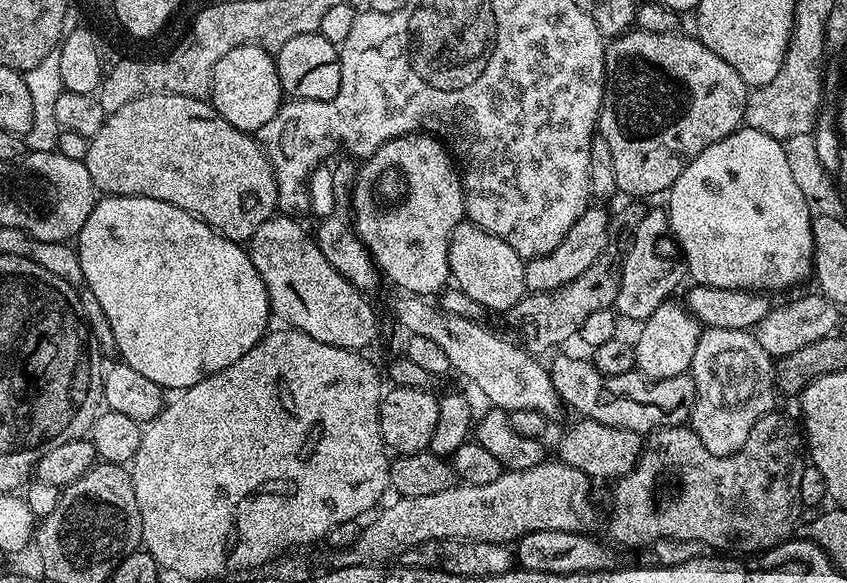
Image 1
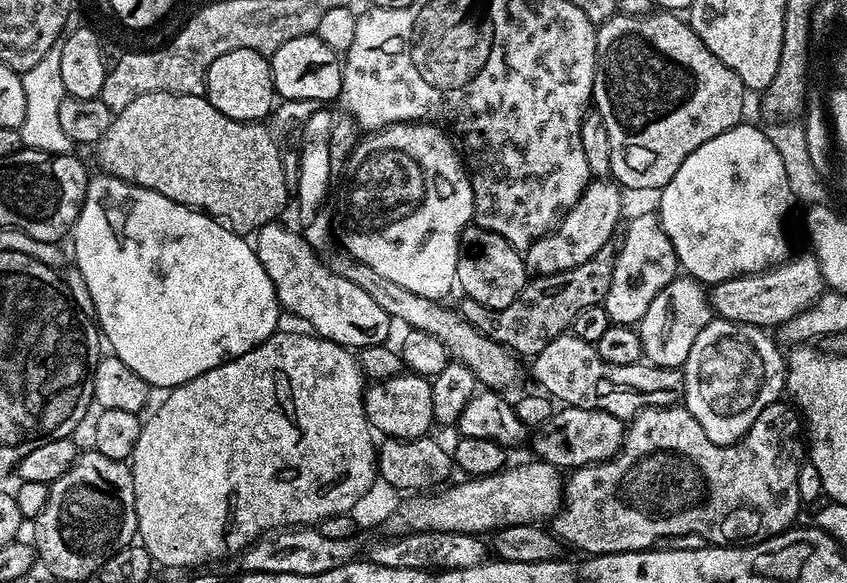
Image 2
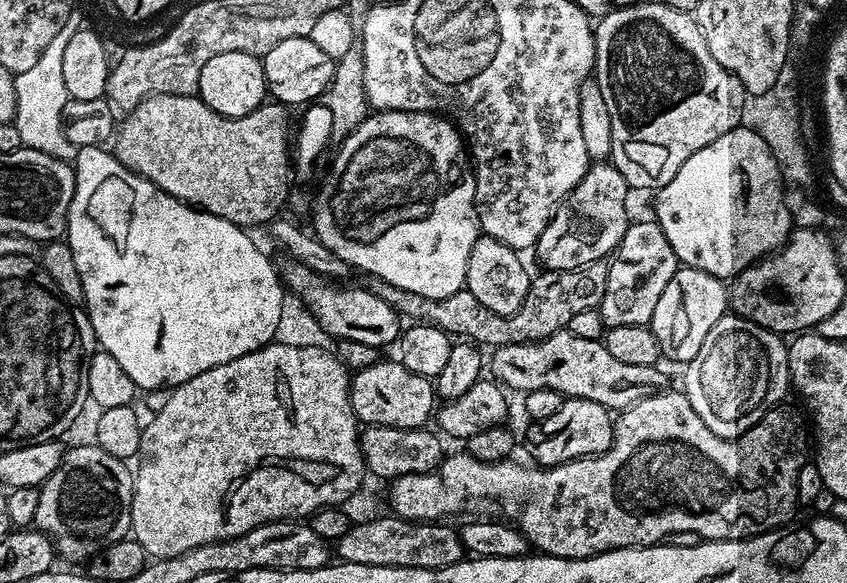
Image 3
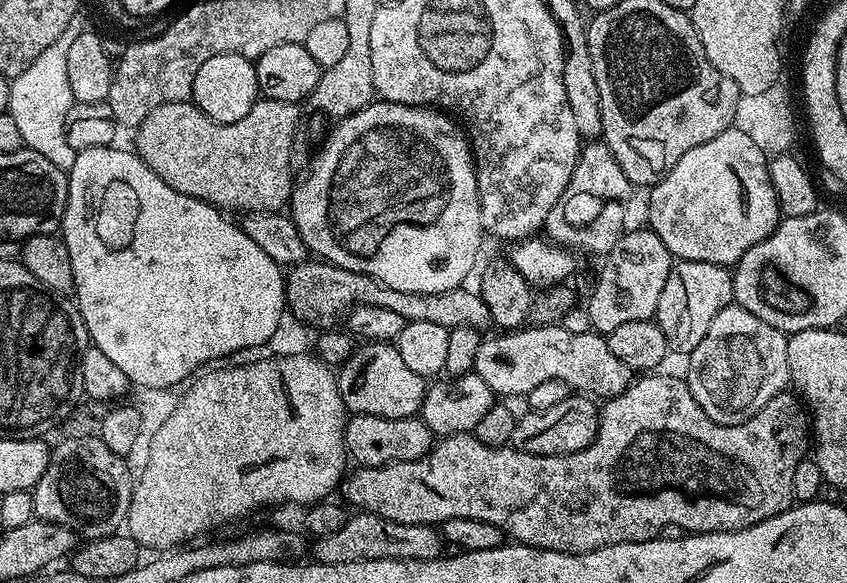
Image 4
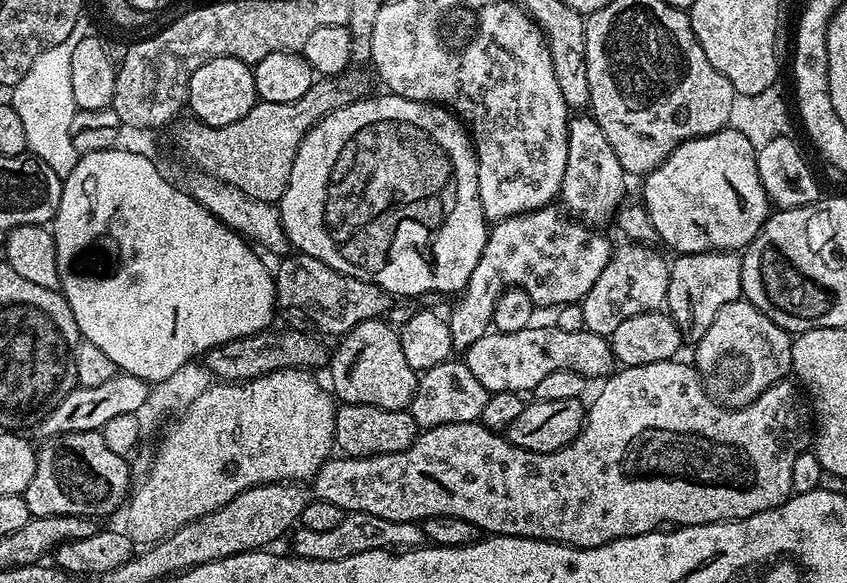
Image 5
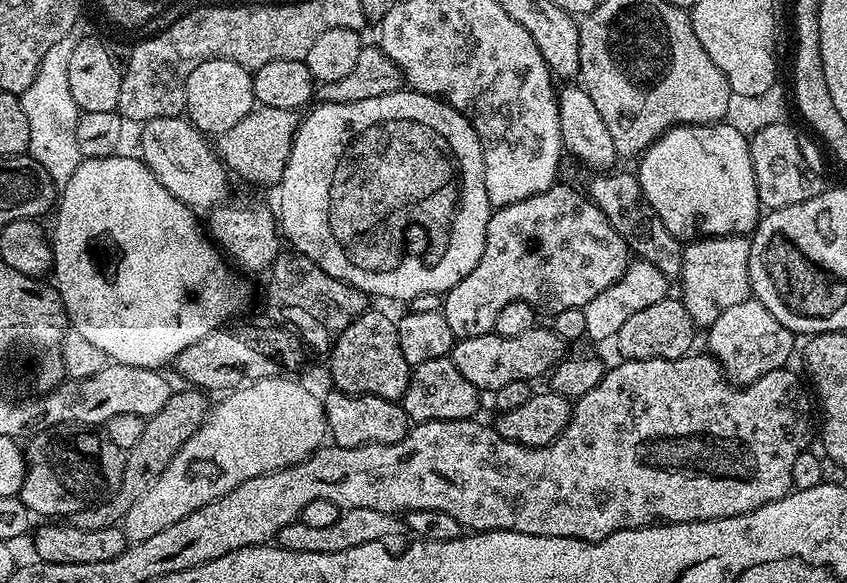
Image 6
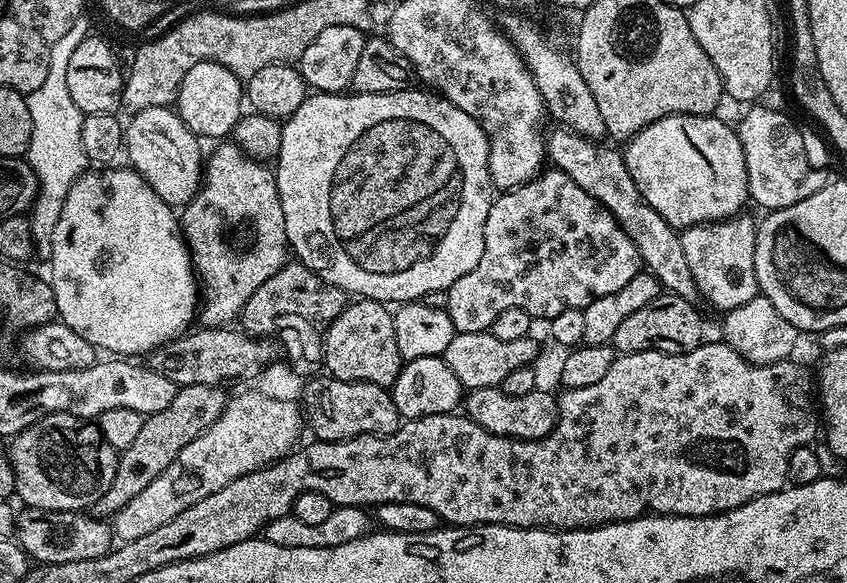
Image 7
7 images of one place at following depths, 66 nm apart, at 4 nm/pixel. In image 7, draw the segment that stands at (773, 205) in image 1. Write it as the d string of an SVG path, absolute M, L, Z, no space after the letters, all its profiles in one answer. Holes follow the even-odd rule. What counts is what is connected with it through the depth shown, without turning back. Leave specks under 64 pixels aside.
M714 115L667 116L658 118L658 122L650 122L623 145L622 155L626 162L626 170L630 170L630 178L634 178L634 186L646 198L662 218L677 230L693 228L695 224L710 224L714 220L726 220L737 215L745 203L749 203L748 179L746 178L746 158L742 150L740 133L735 127L719 121Z

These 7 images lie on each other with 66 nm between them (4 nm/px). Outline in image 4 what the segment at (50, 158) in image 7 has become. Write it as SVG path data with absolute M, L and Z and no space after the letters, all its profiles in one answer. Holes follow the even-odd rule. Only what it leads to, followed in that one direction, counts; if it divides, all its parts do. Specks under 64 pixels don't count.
M76 22L66 26L66 30L62 30L62 38L58 38L54 46L46 46L46 50L42 50L42 54L38 54L38 58L34 58L34 62L30 62L26 70L22 70L22 74L11 77L10 80L10 88L13 93L32 92L32 100L36 103L34 151L43 156L53 157L59 168L65 170L74 166L74 158L77 153L74 146L66 142L66 118L74 103L70 90L70 77L66 75L66 57L70 51L70 42L74 42L74 38L81 30L81 25Z

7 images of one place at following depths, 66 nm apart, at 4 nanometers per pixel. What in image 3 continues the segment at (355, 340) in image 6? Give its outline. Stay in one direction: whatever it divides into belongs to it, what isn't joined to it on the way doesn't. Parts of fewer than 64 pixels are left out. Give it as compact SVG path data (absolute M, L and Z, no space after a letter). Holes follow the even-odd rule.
M381 358L369 368L359 369L351 377L350 402L361 425L373 428L423 428L433 419L438 397L429 377L406 370L406 366L395 359Z

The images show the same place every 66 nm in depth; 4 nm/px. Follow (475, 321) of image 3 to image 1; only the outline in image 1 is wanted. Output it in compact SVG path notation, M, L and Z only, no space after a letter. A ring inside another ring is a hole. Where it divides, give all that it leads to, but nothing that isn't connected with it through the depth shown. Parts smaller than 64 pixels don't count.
M609 242L602 254L598 254L598 262L594 262L590 270L578 274L574 282L566 282L566 286L561 288L549 292L528 292L513 306L512 311L507 313L506 320L520 331L519 343L531 356L547 357L556 350L551 348L566 343L571 336L575 337L590 314L611 309L615 305L621 271L622 248L619 248L616 242Z

